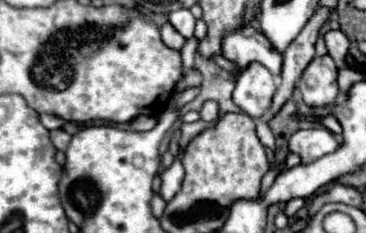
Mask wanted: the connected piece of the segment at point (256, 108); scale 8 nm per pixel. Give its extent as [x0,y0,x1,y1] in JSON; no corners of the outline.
[234,63,276,117]

